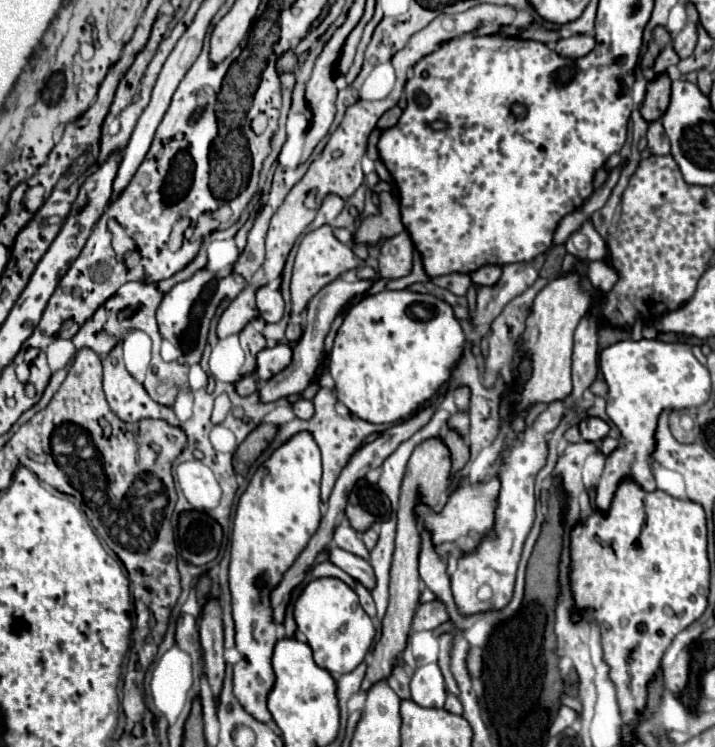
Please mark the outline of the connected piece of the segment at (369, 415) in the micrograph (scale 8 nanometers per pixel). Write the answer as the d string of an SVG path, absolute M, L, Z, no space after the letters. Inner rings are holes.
M410 290L370 294L346 314L330 354L336 398L358 418L394 424L428 402L464 356L464 330L448 302Z

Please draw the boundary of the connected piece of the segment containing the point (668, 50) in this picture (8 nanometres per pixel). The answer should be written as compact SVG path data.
M666 46L664 50L662 50L662 54L656 58L656 64L654 64L654 74L656 76L660 76L660 74L664 74L666 72L666 68L668 66L672 66L672 64L678 64L678 54L674 52L674 48L672 46Z

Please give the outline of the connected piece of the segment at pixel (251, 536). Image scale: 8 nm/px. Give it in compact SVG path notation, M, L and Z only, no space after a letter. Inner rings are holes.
M300 432L280 446L264 466L260 466L236 508L230 592L236 624L236 650L240 652L240 660L234 664L233 693L242 708L264 724L272 720L266 698L274 686L272 650L278 642L270 594L298 554L306 548L320 524L320 476L320 450L308 432Z

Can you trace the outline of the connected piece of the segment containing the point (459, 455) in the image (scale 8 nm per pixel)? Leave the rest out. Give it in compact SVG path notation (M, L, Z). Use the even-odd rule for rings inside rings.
M442 428L440 438L442 438L442 442L448 446L448 450L450 450L452 474L460 472L460 470L464 468L464 464L468 462L468 458L470 458L470 450L468 450L466 442L464 442L456 432L450 432L448 428Z

